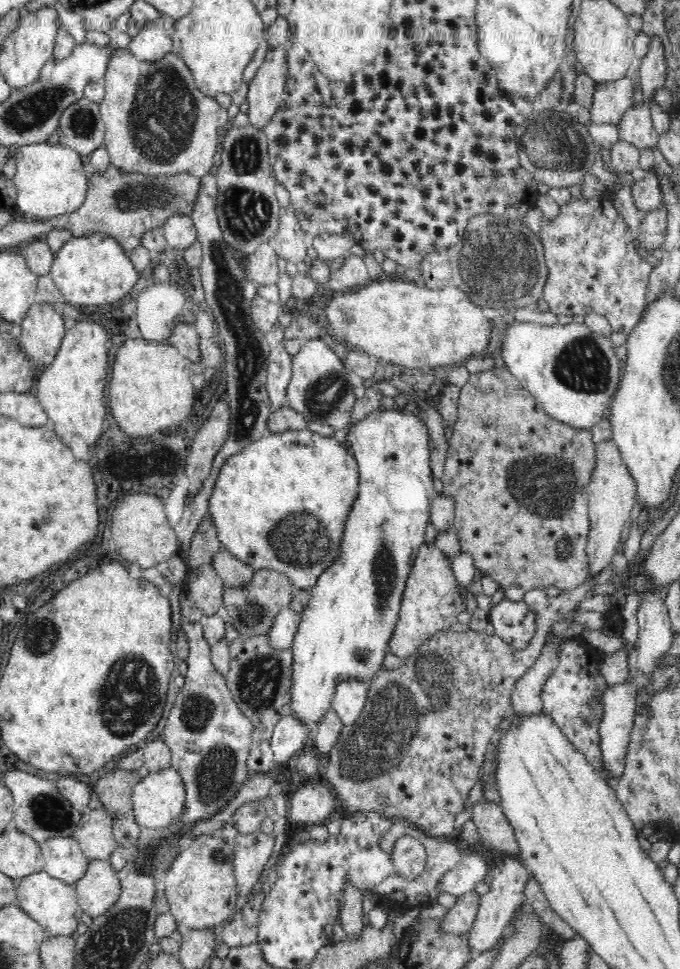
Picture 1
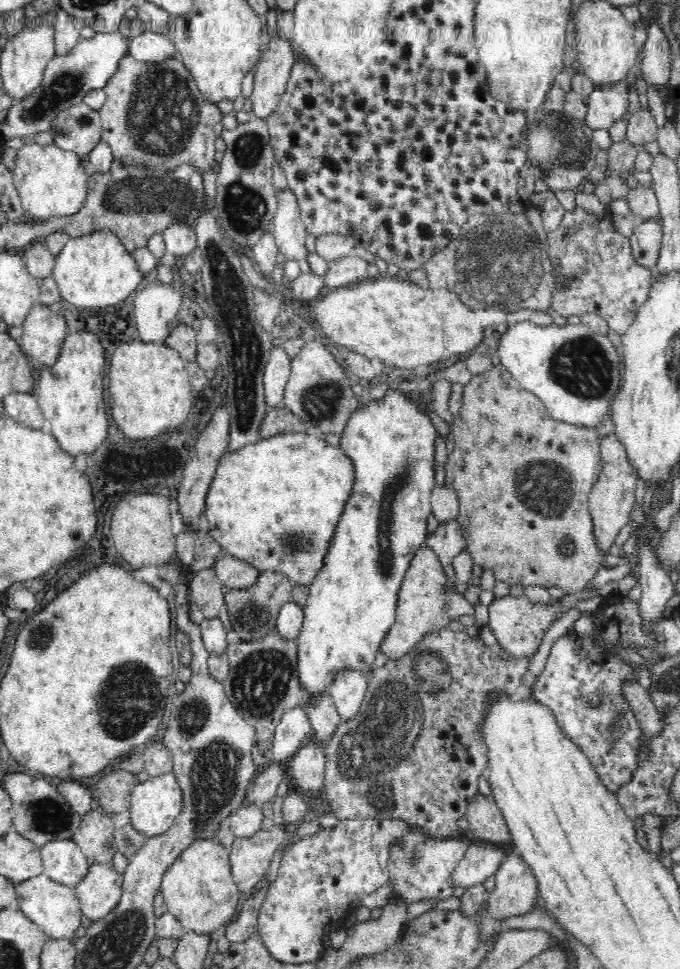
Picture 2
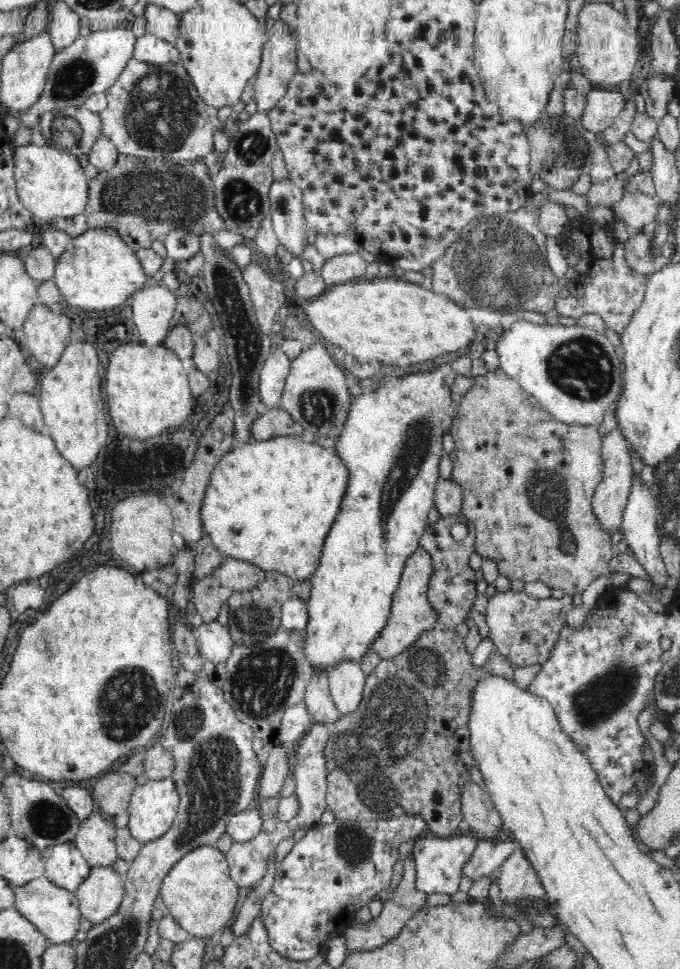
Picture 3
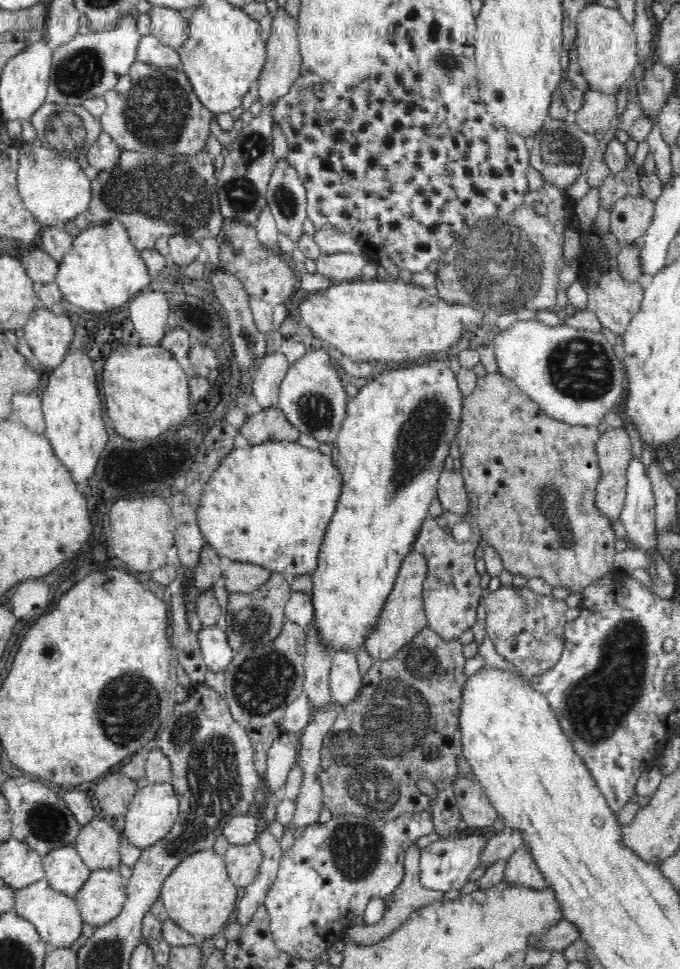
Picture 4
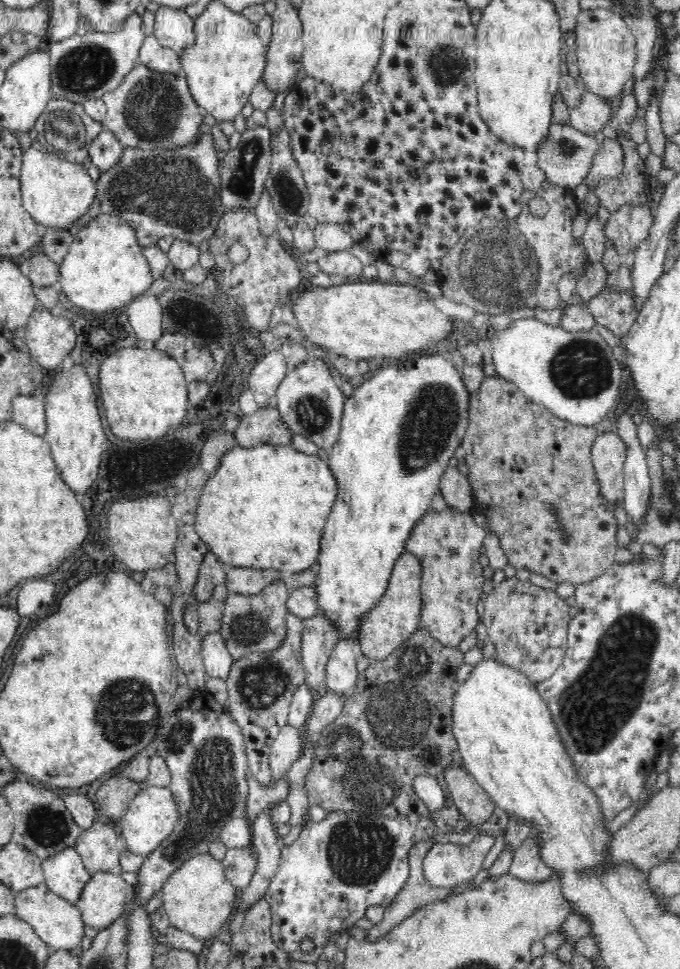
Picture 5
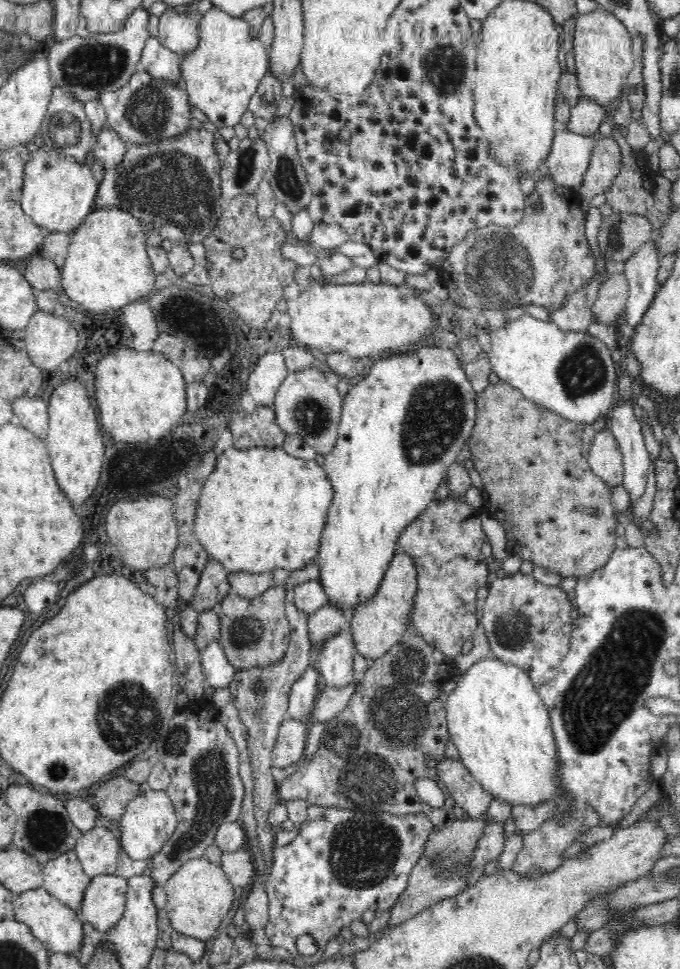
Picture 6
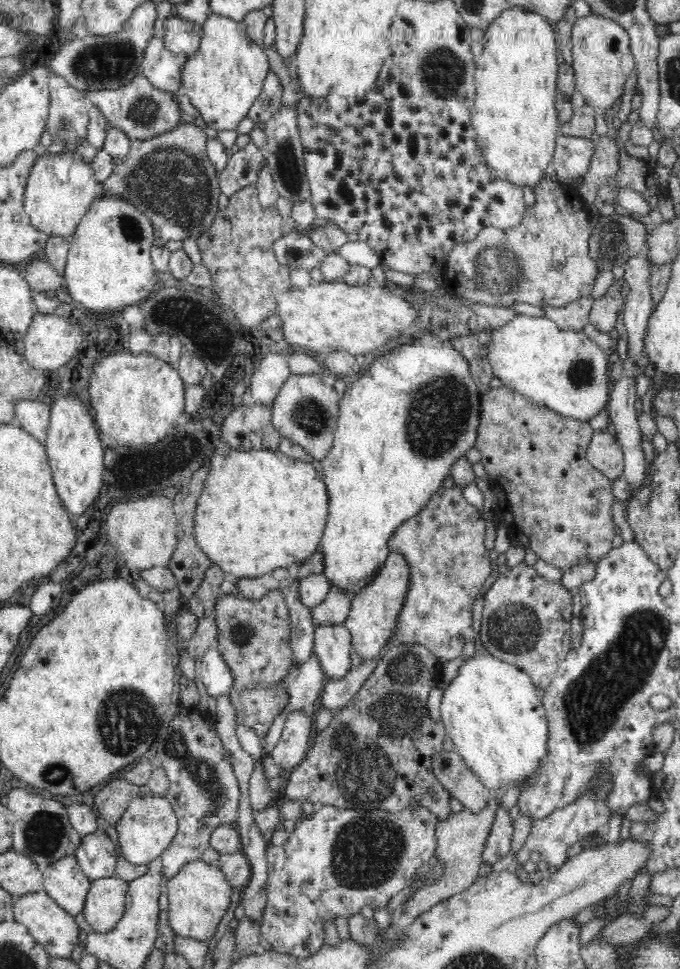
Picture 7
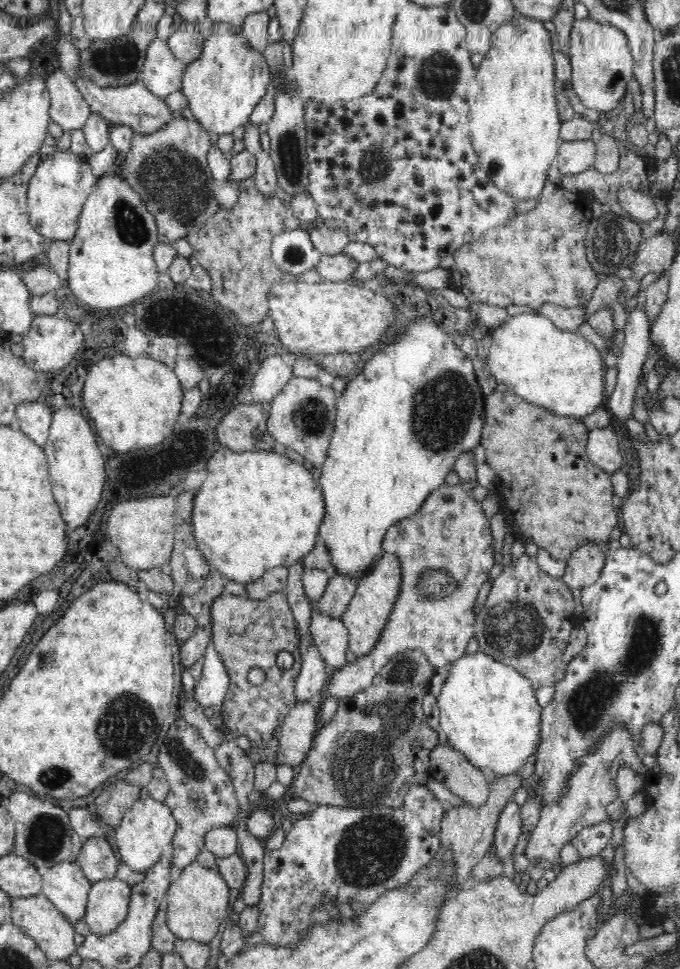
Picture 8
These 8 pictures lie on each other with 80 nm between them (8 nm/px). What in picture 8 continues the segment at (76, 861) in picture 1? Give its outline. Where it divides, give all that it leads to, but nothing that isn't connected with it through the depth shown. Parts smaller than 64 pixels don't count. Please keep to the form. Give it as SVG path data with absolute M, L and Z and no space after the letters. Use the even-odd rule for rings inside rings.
M60 861L43 874L41 893L70 923L85 917L91 882L75 861Z

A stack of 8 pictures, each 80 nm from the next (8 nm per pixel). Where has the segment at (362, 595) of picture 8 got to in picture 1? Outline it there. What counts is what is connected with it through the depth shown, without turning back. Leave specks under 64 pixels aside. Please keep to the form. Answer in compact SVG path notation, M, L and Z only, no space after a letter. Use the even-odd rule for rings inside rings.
M425 542L416 552L412 570L408 574L406 586L402 595L400 612L392 634L388 651L401 660L413 656L428 638L444 628L450 628L458 614L466 611L466 587L460 586L448 560L439 548Z

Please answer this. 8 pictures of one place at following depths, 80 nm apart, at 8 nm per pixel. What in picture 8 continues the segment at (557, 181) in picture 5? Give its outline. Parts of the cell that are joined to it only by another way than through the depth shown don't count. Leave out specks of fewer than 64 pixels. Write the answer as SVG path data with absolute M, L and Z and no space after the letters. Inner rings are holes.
M592 139L561 141L555 161L562 175L590 172L596 162L595 142Z

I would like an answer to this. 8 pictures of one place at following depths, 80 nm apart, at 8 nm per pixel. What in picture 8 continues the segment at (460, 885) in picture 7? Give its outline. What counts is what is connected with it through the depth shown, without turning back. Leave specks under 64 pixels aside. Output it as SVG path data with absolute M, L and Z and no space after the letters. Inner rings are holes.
M517 773L506 777L489 778L488 781L490 782L489 794L484 804L480 804L480 806L472 806L468 803L458 806L450 805L450 808L446 808L441 820L440 840L442 846L452 850L453 860L455 860L456 888L470 876L474 865L482 860L486 850L492 846L500 813L524 782Z

